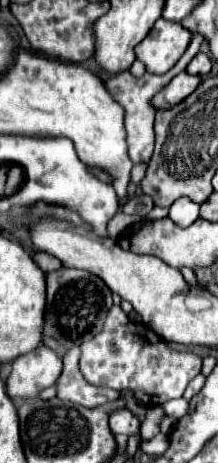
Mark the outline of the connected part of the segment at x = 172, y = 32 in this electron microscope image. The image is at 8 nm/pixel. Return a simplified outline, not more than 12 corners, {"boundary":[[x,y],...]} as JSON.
{"boundary":[[159,18],[135,46],[151,74],[175,66],[191,42],[179,22]]}

